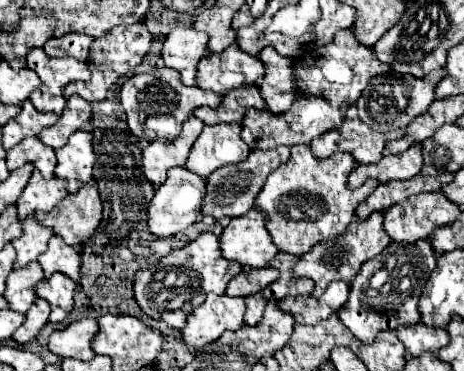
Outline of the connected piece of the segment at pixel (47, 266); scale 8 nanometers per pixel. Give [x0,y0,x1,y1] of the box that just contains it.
[39,235,81,281]

